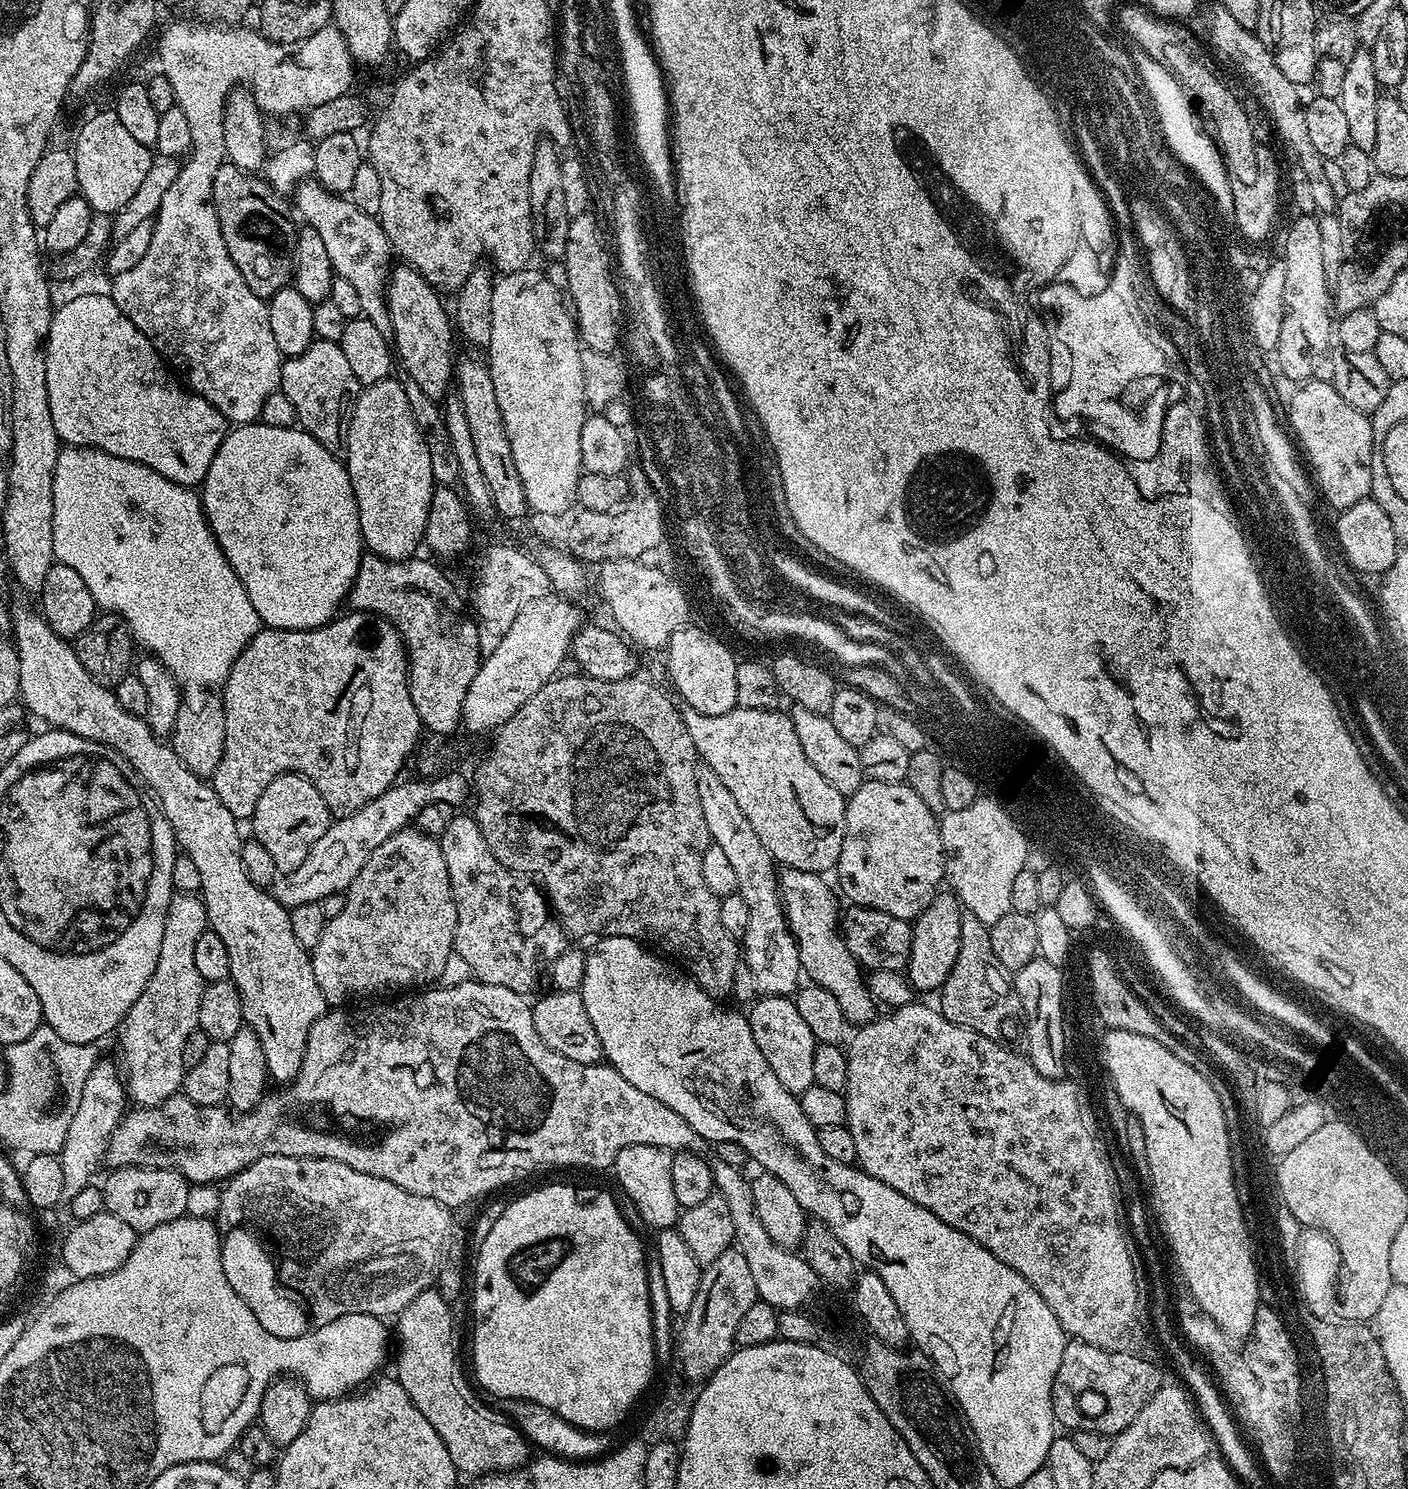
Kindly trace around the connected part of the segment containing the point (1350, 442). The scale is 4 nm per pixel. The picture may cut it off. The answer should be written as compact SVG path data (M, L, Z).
M1316 379L1301 383L1288 404L1288 420L1292 423L1290 432L1300 439L1312 463L1314 484L1316 482L1320 487L1325 502L1335 510L1343 510L1359 500L1369 499L1372 490L1372 421L1365 413L1354 410L1346 398L1340 397L1327 379Z

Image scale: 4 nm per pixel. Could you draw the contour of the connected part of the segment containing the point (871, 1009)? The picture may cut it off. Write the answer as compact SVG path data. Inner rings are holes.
M797 868L779 869L780 901L784 903L784 913L790 930L800 951L800 967L803 975L818 987L824 987L838 998L847 1023L852 1026L867 1024L877 1015L878 1008L872 998L862 969L852 957L842 935L842 908L836 905L837 893L818 872L807 872Z

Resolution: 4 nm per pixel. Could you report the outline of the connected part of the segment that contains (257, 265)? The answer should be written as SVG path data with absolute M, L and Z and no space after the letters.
M221 163L220 169L214 174L212 205L218 214L226 250L230 258L234 258L234 266L238 266L238 274L246 278L246 286L250 286L250 290L262 298L278 294L278 290L289 287L294 280L294 249L298 228L292 225L290 217L284 216L284 204L280 200L283 199L266 179L235 168L233 164Z

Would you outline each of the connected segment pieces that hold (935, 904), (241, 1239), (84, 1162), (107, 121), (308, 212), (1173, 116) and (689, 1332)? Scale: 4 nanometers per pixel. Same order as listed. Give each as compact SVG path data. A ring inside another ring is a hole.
M940 890L916 917L912 924L912 950L906 975L917 993L932 991L935 993L943 988L950 970L954 970L962 938L963 916L962 905L955 895L951 891Z
M247 1227L229 1229L221 1239L220 1253L227 1282L254 1311L254 1316L268 1334L287 1340L307 1335L310 1328L307 1307L299 1299L294 1300L286 1294L288 1292L282 1287L277 1266L275 1268L263 1244Z
M101 1059L90 1070L90 1078L86 1078L86 1086L82 1086L82 1102L78 1102L78 1110L70 1122L70 1130L66 1130L66 1142L60 1149L60 1165L64 1175L64 1200L71 1202L78 1190L93 1183L96 1167L108 1155L108 1143L114 1130L126 1115L126 1084L122 1072L110 1061Z
M115 111L96 112L80 128L76 136L76 186L79 195L96 214L115 214L119 212L146 179L146 170L150 170L154 159L149 145L136 141L126 131L126 126L118 122Z
M307 178L296 185L296 208L303 223L318 230L330 257L330 266L337 277L340 276L352 287L356 300L360 303L363 319L369 320L381 332L382 338L391 341L392 323L388 313L388 281L394 267L392 243L386 238L377 217L358 210L347 195L326 190L314 178Z
M1133 47L1131 49L1132 62L1135 73L1143 91L1148 92L1158 116L1162 134L1166 140L1165 145L1171 155L1209 192L1213 201L1215 215L1222 221L1234 221L1234 200L1232 192L1232 179L1225 169L1224 160L1216 143L1203 129L1195 107L1187 96L1184 88L1172 74L1156 59L1152 59L1145 51Z
M739 1250L723 1252L719 1258L714 1258L714 1262L706 1265L700 1274L694 1306L690 1306L688 1315L683 1317L680 1341L676 1344L676 1356L680 1359L679 1371L685 1381L703 1382L710 1379L732 1357L737 1347L738 1322L742 1322L746 1310L750 1310L757 1299L750 1265L746 1263L746 1258L742 1258Z

